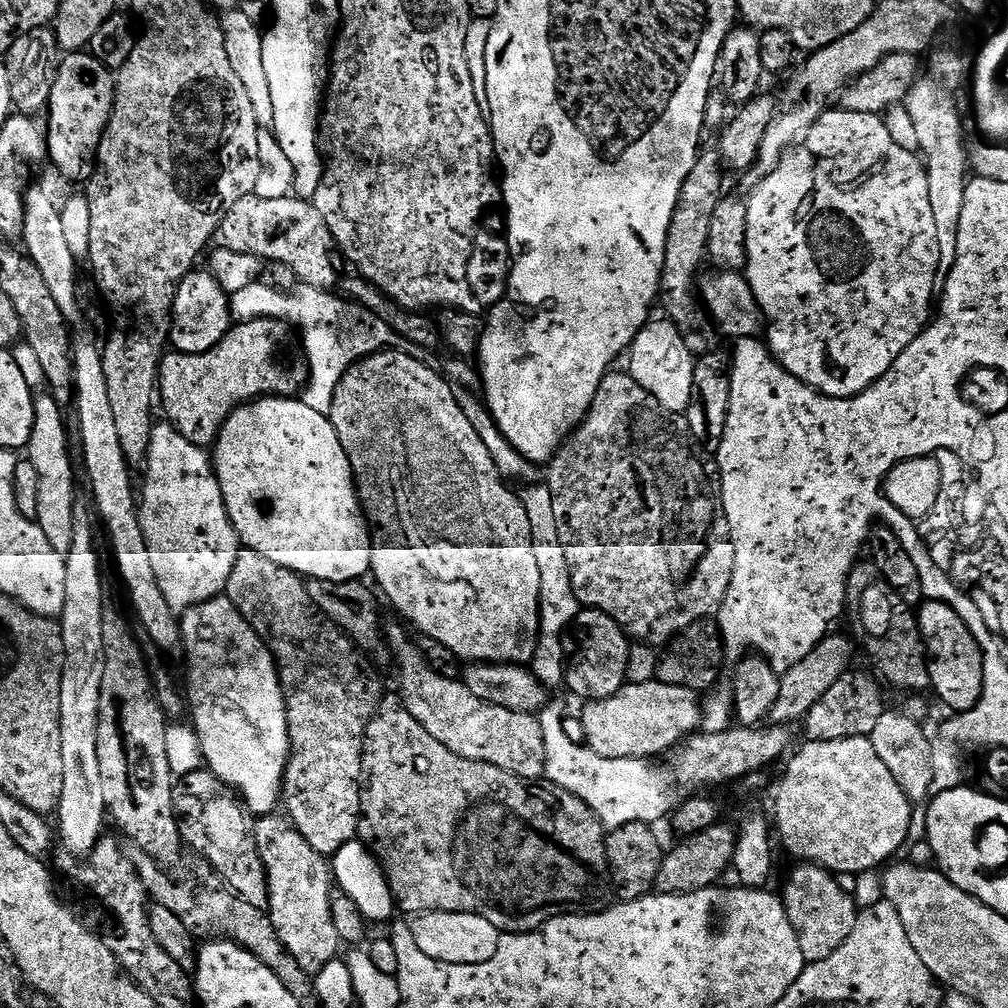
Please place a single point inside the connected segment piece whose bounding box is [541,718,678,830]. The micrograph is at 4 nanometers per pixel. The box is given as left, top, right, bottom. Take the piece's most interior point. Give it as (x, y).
(619, 791)

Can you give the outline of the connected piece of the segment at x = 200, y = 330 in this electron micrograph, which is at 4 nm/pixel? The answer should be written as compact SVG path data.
M193 270L182 277L176 288L176 297L172 303L170 317L170 344L177 352L202 354L214 346L226 335L234 317L230 311L229 293L218 286L211 272Z

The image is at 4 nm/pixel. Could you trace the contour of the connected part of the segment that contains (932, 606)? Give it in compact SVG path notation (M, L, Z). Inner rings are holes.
M928 600L918 608L920 633L924 639L924 649L928 651L928 669L932 679L931 691L949 708L949 713L965 712L978 702L984 693L986 671L985 649L970 634L966 622L950 606L940 600Z

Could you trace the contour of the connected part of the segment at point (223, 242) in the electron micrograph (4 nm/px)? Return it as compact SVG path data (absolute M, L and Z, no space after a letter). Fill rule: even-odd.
M253 194L247 196L246 198L242 198L242 202L234 202L234 206L230 206L230 210L224 213L224 216L220 220L220 225L218 225L216 228L214 244L216 248L221 248L222 250L234 250L234 254L250 254L251 256L257 256L261 262L273 260L276 263L290 266L290 269L293 270L293 274L295 274L297 281L299 281L303 287L318 288L321 290L335 289L334 286L336 284L336 264L334 261L332 261L332 252L334 256L336 240L333 239L332 235L330 234L330 230L322 218L322 214L318 214L315 203L309 202L307 200L302 200L295 194L287 196L286 198L258 198L255 194Z

